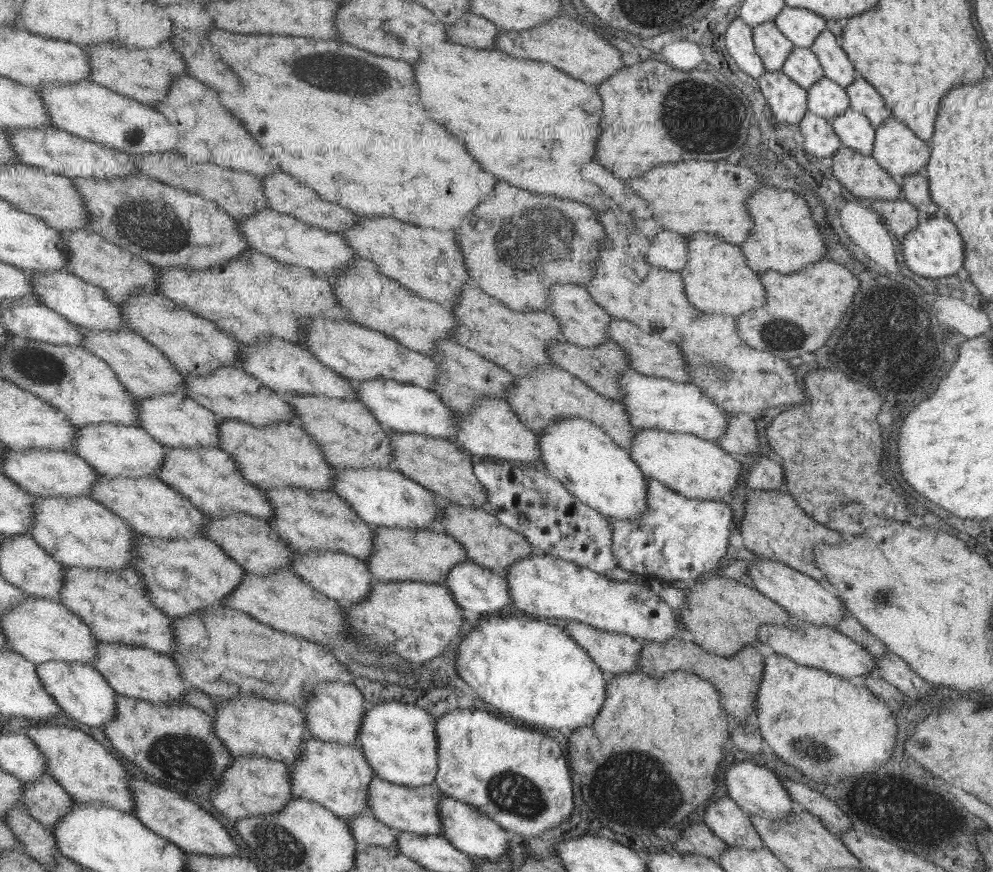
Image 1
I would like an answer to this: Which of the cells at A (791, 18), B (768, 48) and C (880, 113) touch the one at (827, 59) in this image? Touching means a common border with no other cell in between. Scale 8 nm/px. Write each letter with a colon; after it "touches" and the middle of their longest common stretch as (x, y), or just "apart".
A: touches (815, 38)
B: apart
C: touches (851, 82)

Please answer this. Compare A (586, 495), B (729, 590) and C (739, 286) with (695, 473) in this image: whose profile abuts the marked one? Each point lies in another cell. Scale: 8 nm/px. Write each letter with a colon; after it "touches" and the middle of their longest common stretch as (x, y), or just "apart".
A: touches (635, 464)
B: apart
C: apart

